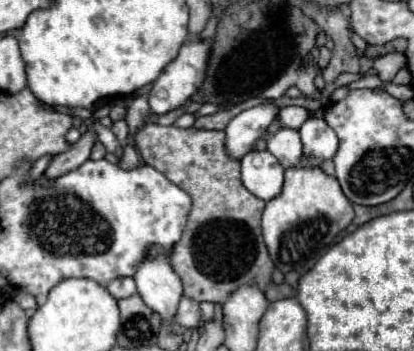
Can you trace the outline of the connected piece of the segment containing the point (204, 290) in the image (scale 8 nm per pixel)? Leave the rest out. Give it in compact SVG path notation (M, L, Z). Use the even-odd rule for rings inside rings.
M147 123L135 133L135 147L147 165L161 171L193 199L183 237L171 253L171 267L183 283L183 293L195 301L223 305L231 291L247 283L255 283L265 291L273 273L273 261L261 237L265 201L243 187L239 161L225 153L225 133Z

